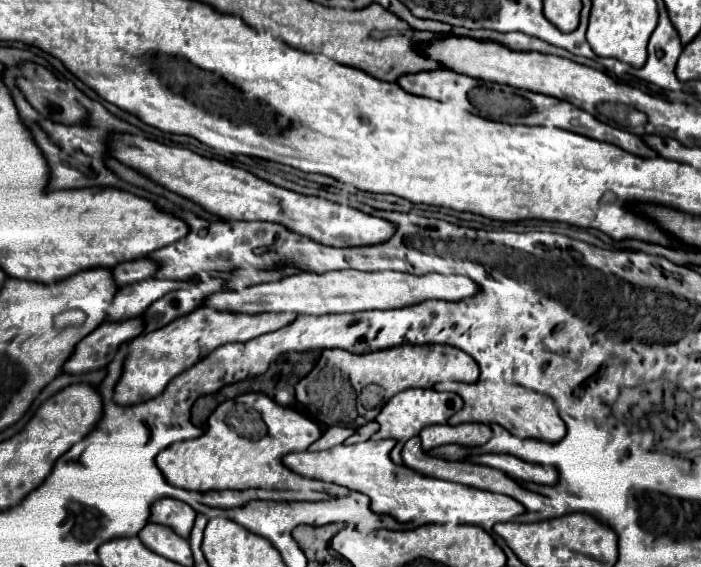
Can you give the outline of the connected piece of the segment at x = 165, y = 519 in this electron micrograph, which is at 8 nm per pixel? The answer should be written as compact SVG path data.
M162 498L162 500L158 500L158 504L152 506L150 522L170 526L178 536L188 538L190 530L194 526L194 518L196 518L196 512L182 500Z

